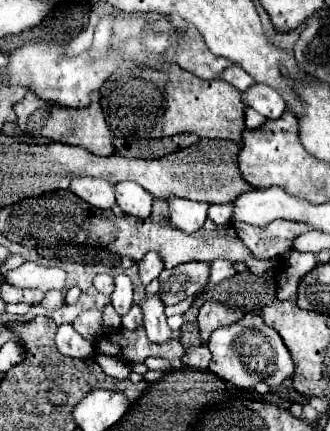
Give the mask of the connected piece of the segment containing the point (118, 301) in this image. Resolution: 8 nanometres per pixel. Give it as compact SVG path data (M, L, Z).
M118 274L118 276L114 276L114 284L116 284L116 288L112 292L112 306L120 316L124 316L130 310L130 306L134 304L132 302L132 282L126 274Z

